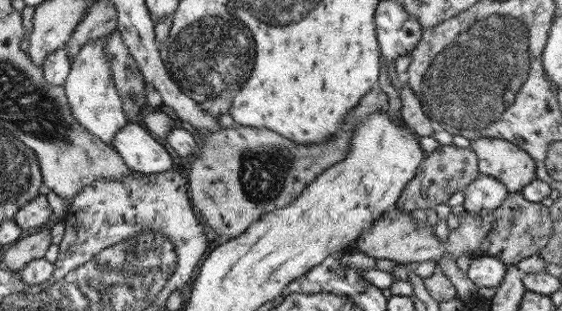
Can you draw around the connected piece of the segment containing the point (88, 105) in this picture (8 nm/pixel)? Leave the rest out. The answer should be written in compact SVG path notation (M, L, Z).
M100 37L94 41L88 41L86 45L82 45L78 49L77 55L70 63L70 68L62 85L68 107L70 107L70 115L80 123L80 127L84 127L90 135L98 137L104 145L112 147L112 137L118 129L122 129L128 123L122 111L122 103L110 79L110 67L107 58L103 55L104 44L107 37Z

